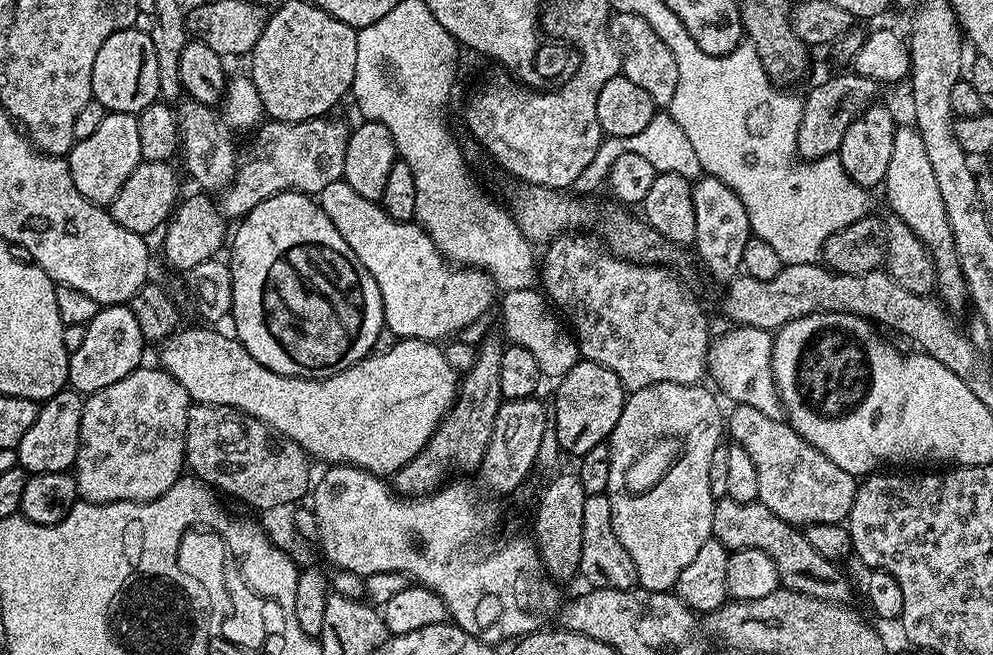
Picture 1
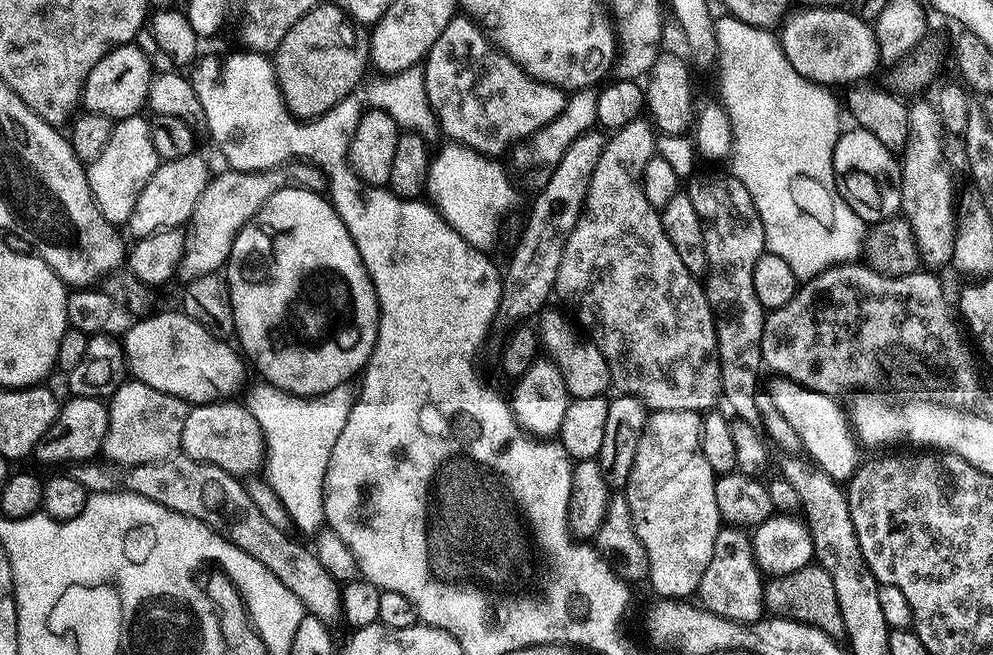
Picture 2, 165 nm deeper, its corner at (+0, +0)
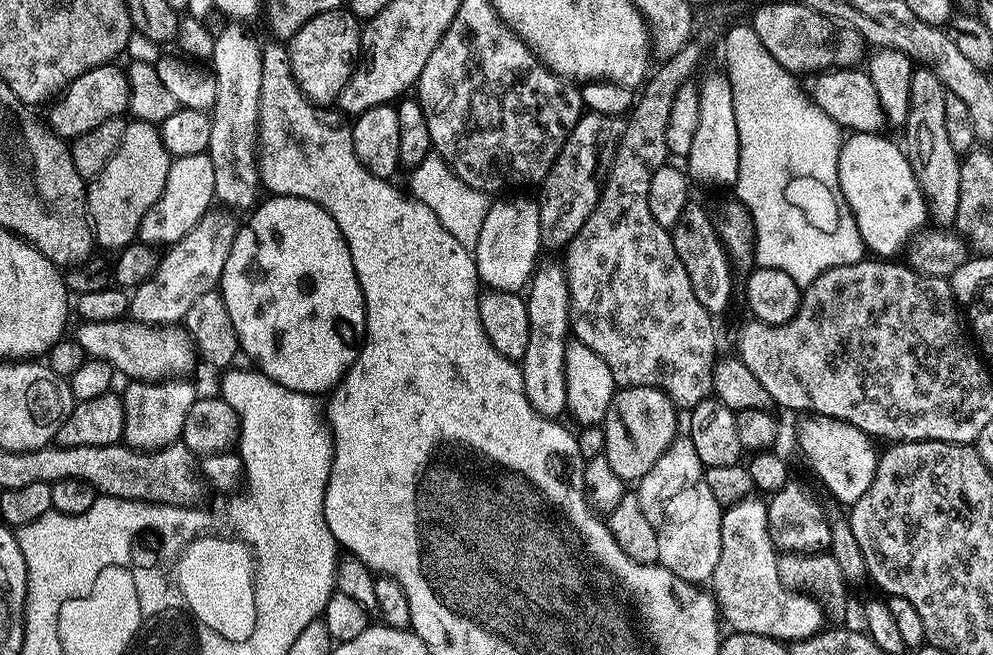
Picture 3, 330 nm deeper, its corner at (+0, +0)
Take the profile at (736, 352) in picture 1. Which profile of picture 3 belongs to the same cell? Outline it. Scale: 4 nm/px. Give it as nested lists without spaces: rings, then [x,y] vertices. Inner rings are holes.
[[[808,414],[803,417],[800,424],[800,448],[804,451],[804,456],[808,459],[808,464],[812,467],[817,478],[824,483],[824,488],[840,504],[851,506],[870,490],[870,482],[874,482],[876,474],[876,461],[878,459],[878,448],[875,448],[873,437],[868,436],[858,426],[850,426],[841,420],[835,420],[829,416],[818,416]]]

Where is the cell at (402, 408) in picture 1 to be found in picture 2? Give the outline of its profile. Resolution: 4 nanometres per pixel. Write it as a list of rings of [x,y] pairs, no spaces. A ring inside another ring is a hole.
[[[182,310],[176,312],[160,312],[137,319],[136,324],[125,336],[122,343],[126,349],[126,368],[135,379],[146,386],[154,386],[154,390],[162,390],[171,396],[177,396],[189,405],[215,404],[227,401],[240,387],[243,389],[245,361],[235,347],[228,345],[227,339],[216,336],[206,326],[190,318]]]

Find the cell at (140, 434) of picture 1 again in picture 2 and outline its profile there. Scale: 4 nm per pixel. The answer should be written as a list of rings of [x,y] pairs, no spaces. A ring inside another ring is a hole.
[[[128,378],[110,397],[106,407],[108,409],[108,433],[102,449],[105,461],[113,460],[114,463],[121,464],[125,470],[131,470],[143,464],[159,464],[161,460],[177,455],[182,438],[182,426],[186,422],[186,414],[189,410],[189,405],[185,401],[177,396],[166,394],[162,390],[154,390],[154,386],[146,386],[138,379]]]

